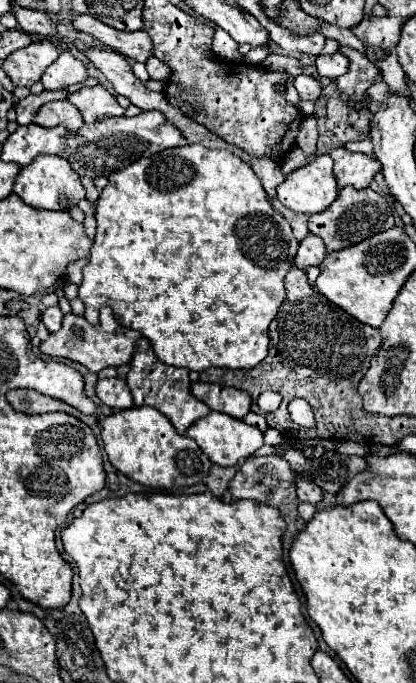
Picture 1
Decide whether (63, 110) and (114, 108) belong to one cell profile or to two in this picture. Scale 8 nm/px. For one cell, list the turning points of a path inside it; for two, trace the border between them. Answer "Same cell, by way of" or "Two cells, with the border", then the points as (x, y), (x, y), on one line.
Two cells, with the border (67, 99), (69, 103), (72, 103), (81, 112), (82, 118), (85, 120), (85, 124)

